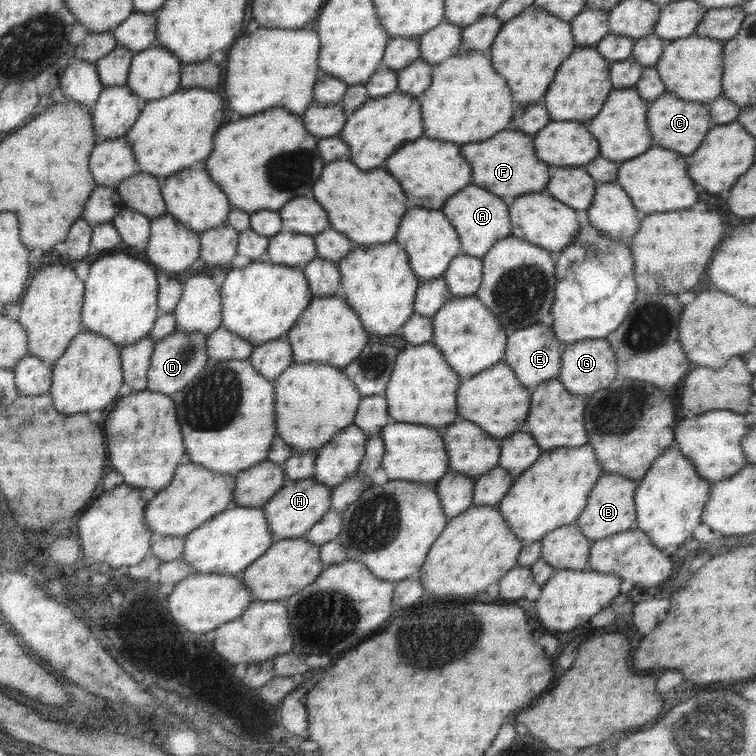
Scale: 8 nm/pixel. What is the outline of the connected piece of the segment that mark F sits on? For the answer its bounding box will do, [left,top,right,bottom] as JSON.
[462,132,550,204]

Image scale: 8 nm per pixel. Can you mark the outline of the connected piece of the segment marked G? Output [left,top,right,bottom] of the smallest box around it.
[558,340,618,397]

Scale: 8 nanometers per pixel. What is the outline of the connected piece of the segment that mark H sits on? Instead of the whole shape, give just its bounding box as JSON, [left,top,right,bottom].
[262,478,332,542]

